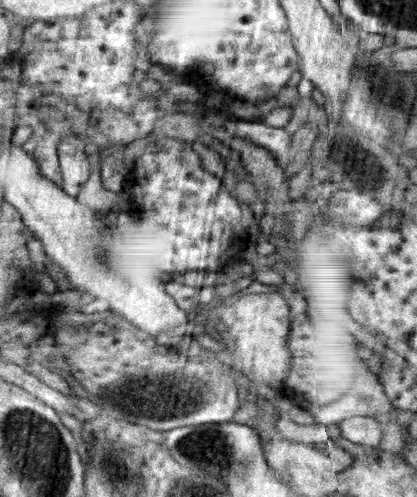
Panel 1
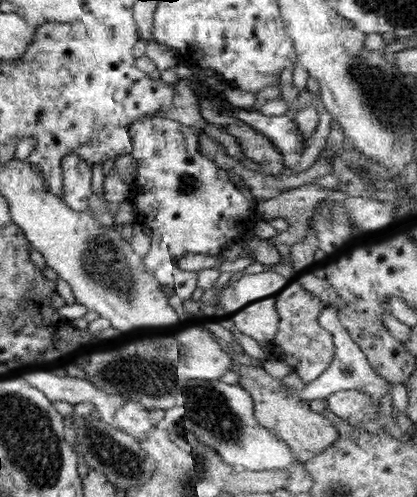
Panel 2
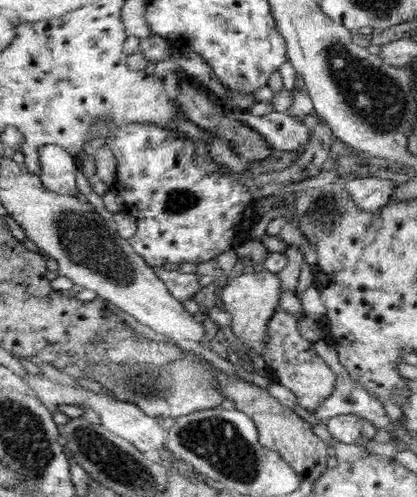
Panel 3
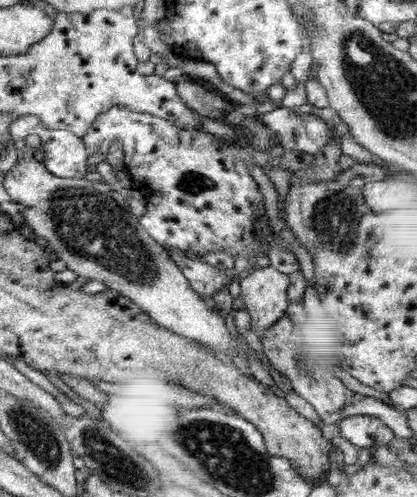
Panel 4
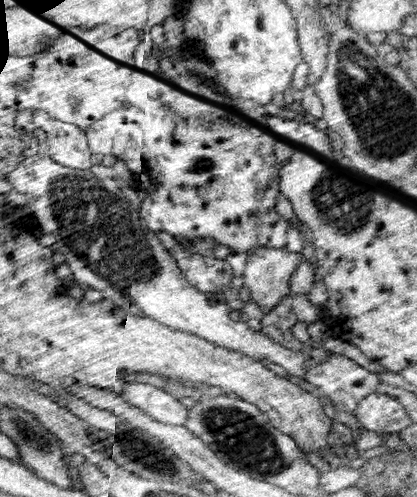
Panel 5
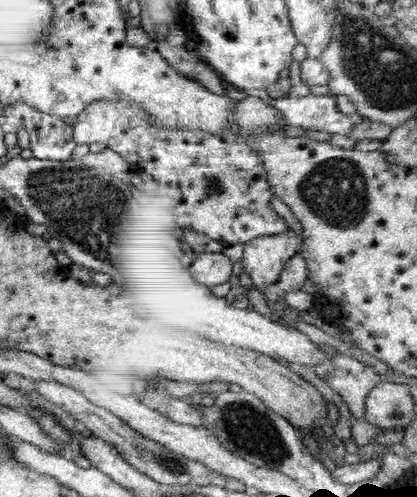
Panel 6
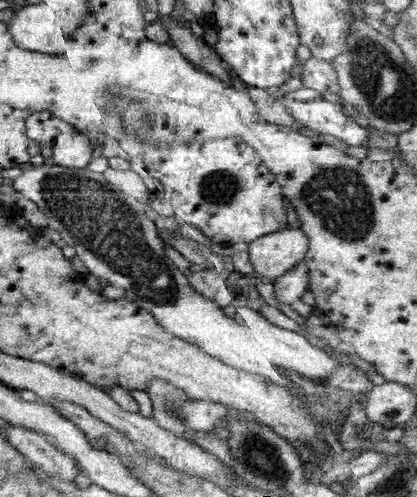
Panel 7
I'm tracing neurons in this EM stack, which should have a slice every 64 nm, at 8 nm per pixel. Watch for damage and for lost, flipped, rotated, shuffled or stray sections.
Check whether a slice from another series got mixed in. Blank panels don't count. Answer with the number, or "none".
none

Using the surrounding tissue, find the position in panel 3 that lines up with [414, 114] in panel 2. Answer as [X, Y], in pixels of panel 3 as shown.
[396, 102]

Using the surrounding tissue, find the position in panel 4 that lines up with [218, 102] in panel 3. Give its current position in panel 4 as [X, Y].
[222, 99]

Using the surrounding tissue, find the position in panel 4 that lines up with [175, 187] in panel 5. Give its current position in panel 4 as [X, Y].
[175, 202]

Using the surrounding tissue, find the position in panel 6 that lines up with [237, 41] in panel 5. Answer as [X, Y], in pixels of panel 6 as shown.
[226, 25]

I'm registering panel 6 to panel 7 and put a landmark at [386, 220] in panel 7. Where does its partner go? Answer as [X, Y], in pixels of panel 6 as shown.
[383, 208]

